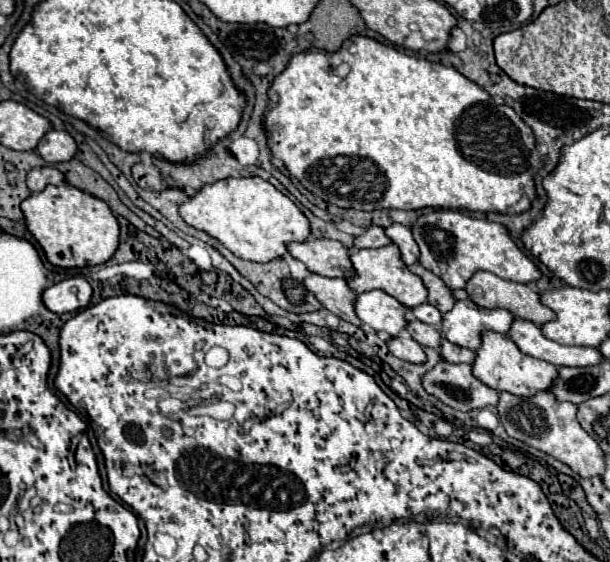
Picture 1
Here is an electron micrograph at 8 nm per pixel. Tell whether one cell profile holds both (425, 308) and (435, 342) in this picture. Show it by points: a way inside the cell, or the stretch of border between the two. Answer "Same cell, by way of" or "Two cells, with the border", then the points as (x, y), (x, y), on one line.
Two cells, with the border (416, 319), (419, 319), (420, 321), (427, 323), (428, 325), (435, 325), (437, 328), (439, 328)

